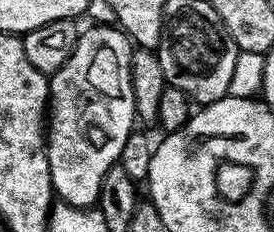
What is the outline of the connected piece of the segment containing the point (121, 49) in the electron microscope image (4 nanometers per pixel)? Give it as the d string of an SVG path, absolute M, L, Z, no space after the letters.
M90 25L90 30L80 35L73 54L49 78L49 104L47 107L47 149L54 195L70 206L93 208L101 196L103 176L121 161L124 144L135 130L135 96L131 88L131 56L134 47L124 30L116 25Z

